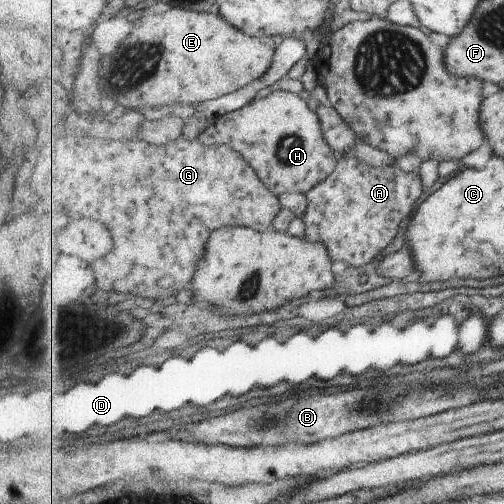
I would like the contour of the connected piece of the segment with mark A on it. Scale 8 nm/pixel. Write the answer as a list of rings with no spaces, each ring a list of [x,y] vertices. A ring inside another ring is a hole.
[[[339,156],[333,174],[307,194],[307,210],[302,218],[306,226],[305,240],[323,242],[329,248],[329,256],[333,260],[341,260],[349,267],[367,266],[395,242],[401,224],[409,220],[421,196],[423,180],[417,172],[403,172],[396,164],[387,168],[375,168],[355,156]]]

